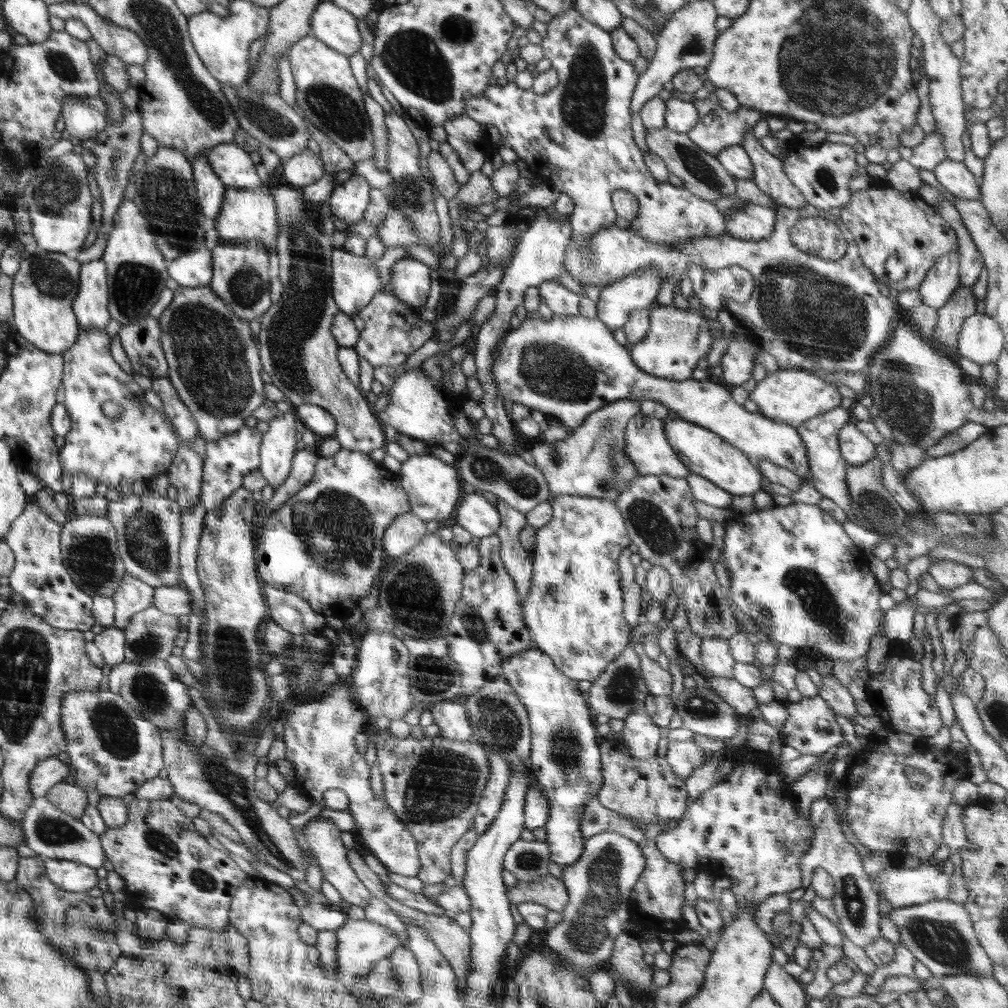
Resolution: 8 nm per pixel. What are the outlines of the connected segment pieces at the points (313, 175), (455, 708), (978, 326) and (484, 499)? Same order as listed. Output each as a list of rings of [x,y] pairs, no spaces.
[[[309,149],[286,159],[280,166],[283,182],[302,188],[316,182],[324,173],[324,161]]]
[[[461,699],[443,701],[429,706],[434,722],[440,727],[442,737],[452,740],[474,739],[474,727],[470,724]]]
[[[986,313],[966,318],[958,335],[957,354],[982,365],[996,363],[1005,338],[999,324]]]
[[[463,493],[456,509],[456,522],[481,539],[495,534],[500,528],[501,516],[494,500],[487,495]]]

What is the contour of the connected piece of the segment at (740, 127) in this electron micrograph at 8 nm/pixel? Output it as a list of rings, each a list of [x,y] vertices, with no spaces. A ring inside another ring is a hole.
[[[715,96],[697,100],[696,106],[698,124],[687,136],[694,145],[712,156],[718,156],[727,147],[740,145],[744,135],[754,131],[754,127],[762,121],[762,114],[758,110],[740,107],[736,112],[727,112]]]

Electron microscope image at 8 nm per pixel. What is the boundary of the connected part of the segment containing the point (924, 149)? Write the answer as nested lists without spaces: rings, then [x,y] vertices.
[[[934,129],[932,134],[926,134],[924,140],[914,148],[900,146],[898,152],[901,159],[908,160],[917,169],[922,168],[933,172],[934,167],[946,159],[946,150],[942,146],[944,142],[940,133],[938,129]]]

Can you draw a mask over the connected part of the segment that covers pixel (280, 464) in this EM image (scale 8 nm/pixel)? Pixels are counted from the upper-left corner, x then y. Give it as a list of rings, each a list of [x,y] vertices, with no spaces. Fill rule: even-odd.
[[[294,410],[279,412],[268,422],[268,430],[263,434],[260,447],[259,471],[272,488],[283,485],[289,477],[294,455],[297,453],[296,420]]]

